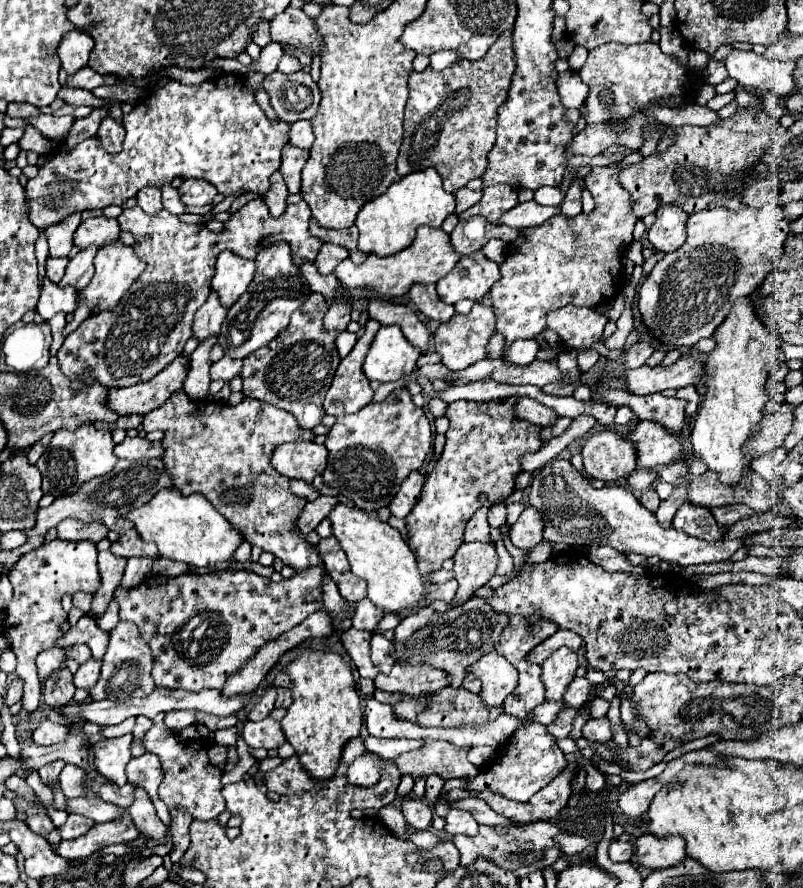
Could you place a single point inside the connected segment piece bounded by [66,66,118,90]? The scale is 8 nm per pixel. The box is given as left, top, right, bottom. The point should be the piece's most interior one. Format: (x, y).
(87, 78)

